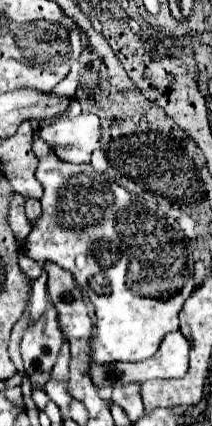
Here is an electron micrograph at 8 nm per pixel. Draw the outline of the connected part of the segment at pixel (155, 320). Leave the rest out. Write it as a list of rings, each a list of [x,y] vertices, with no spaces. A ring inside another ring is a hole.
[[[49,149],[49,153],[43,159],[39,159],[35,177],[45,191],[41,197],[43,217],[33,227],[25,243],[19,247],[19,253],[39,263],[57,263],[59,267],[71,271],[79,287],[87,291],[97,313],[95,333],[91,341],[93,361],[101,365],[111,365],[117,361],[143,361],[157,353],[163,337],[179,329],[177,313],[195,289],[195,261],[191,257],[191,247],[187,245],[179,225],[169,217],[159,217],[139,197],[131,195],[119,183],[109,181],[105,173],[97,173],[91,167],[91,163],[75,165],[61,161],[53,149]]]

